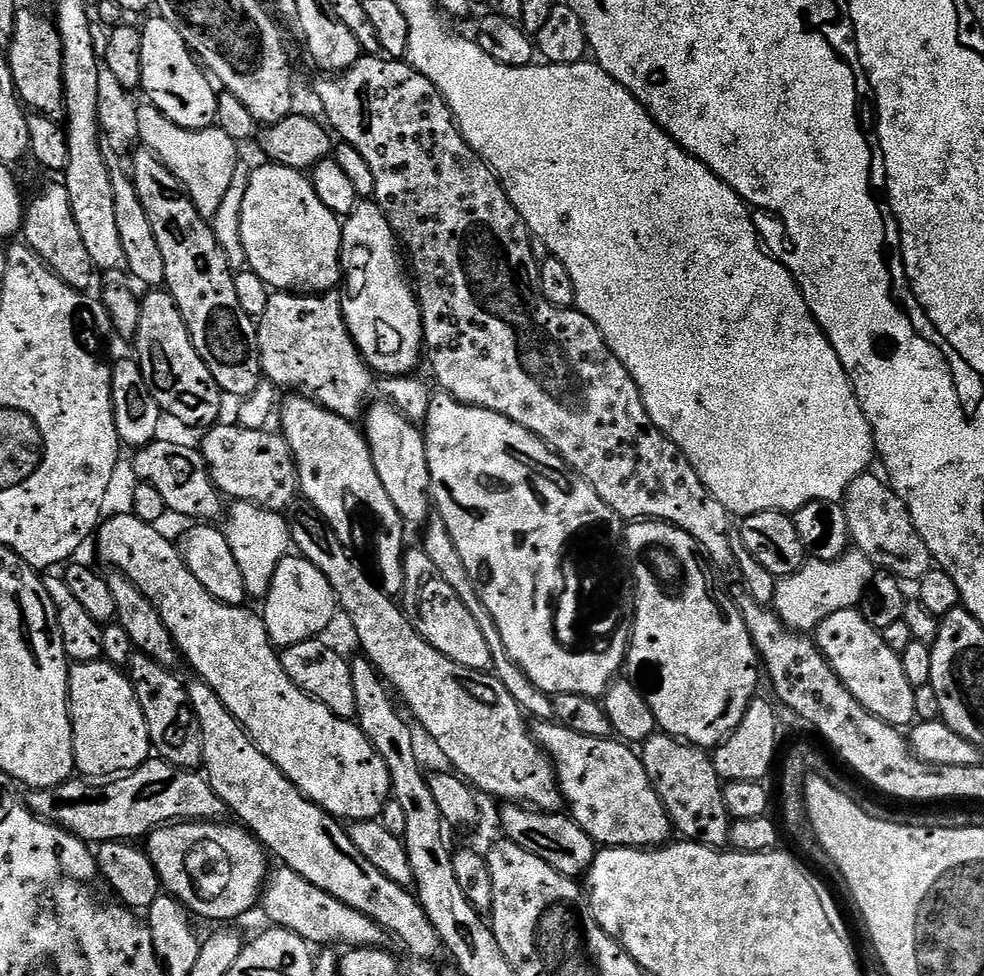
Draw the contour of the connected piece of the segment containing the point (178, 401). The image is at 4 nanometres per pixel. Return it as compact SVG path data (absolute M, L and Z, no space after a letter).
M152 290L147 295L140 301L140 321L134 337L135 355L142 374L161 413L174 415L187 426L207 429L219 421L224 393L220 391L218 382L214 382L214 374L210 374L198 350L194 350L190 330L172 295L166 290Z

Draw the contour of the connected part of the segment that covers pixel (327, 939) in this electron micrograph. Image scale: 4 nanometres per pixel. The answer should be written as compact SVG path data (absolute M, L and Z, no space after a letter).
M280 866L277 871L275 869L265 881L262 889L262 908L263 904L264 912L268 915L269 921L267 923L269 925L290 930L313 946L344 944L343 946L348 948L378 948L385 943L386 929L378 921L364 914L362 910L356 910L354 906L348 906L346 902L342 902L334 894L328 894L326 890L306 882L306 878L302 878L294 869L287 866Z

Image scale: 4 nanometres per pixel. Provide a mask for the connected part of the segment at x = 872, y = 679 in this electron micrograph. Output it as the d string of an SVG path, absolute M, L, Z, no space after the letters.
M843 608L838 614L830 614L814 633L816 645L830 662L834 674L854 694L854 698L878 718L901 730L917 723L914 710L916 689L910 686L906 670L902 670L900 653L890 650L881 629L870 626L856 608Z

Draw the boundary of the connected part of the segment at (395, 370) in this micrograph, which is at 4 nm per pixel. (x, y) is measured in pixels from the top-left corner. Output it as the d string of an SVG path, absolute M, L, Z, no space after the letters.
M375 202L357 203L342 227L342 303L348 333L373 373L384 378L415 373L425 351L424 327L397 234Z

